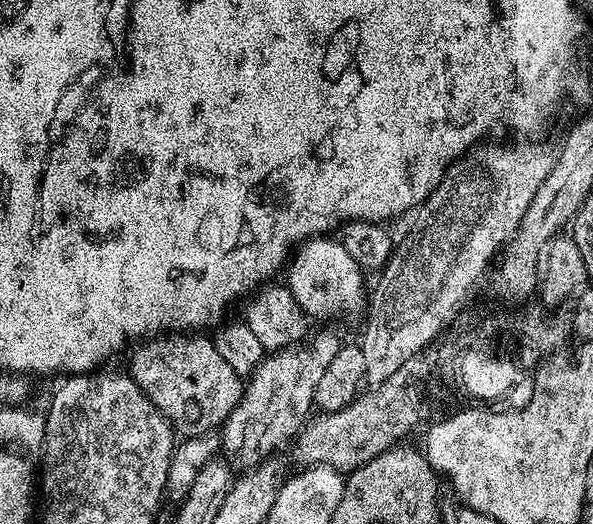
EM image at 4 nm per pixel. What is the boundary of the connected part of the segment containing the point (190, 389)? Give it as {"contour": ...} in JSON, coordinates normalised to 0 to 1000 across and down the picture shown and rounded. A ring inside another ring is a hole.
{"contour":[[[288,635],[280,643],[255,643],[246,653],[234,651],[219,664],[221,670],[221,702],[218,702],[218,714],[226,723],[228,733],[236,739],[241,748],[251,758],[251,765],[258,765],[261,779],[273,786],[277,794],[288,805],[288,813],[295,817],[297,824],[309,834],[342,834],[361,819],[374,817],[376,805],[386,796],[386,788],[395,777],[406,765],[410,756],[410,742],[413,737],[411,725],[400,712],[393,712],[393,702],[378,689],[373,681],[373,674],[366,674],[361,653],[354,645],[347,647],[347,637],[342,635]]]}

